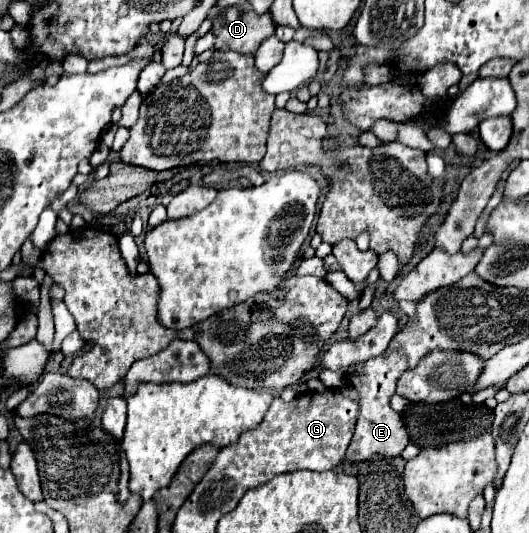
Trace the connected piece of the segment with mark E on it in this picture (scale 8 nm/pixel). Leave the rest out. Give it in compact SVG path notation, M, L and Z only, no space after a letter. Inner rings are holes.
M378 356L372 360L366 360L364 364L356 364L346 372L346 380L350 386L354 386L360 394L360 416L356 422L354 438L346 450L348 460L368 460L372 454L384 454L384 456L398 456L408 446L408 432L402 424L402 418L398 412L390 408L390 398L396 392L396 382L402 372L406 372L404 360L400 356Z

